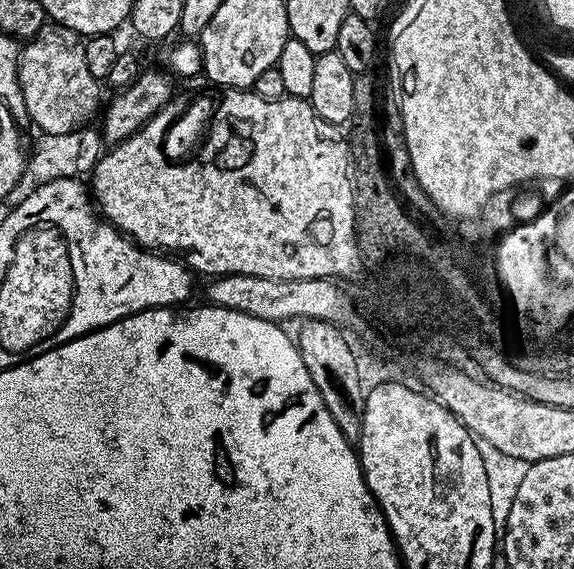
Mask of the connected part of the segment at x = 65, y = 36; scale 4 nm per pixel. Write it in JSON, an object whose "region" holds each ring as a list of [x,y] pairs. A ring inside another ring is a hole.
{"region":[[[51,22],[45,23],[45,25],[39,30],[37,35],[29,39],[22,47],[19,58],[19,84],[20,89],[23,91],[23,102],[27,108],[27,117],[29,121],[33,121],[39,128],[40,132],[45,135],[56,135],[56,134],[68,134],[72,132],[78,132],[82,130],[82,126],[91,120],[92,116],[99,113],[102,106],[102,100],[100,104],[100,88],[101,83],[96,80],[91,74],[90,70],[87,69],[86,63],[86,42],[83,37],[80,37],[76,31],[70,30],[68,27],[62,27],[60,24],[54,24]]]}

